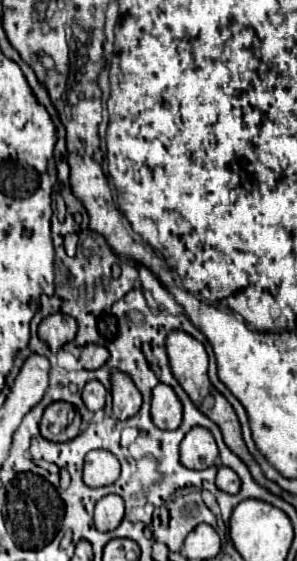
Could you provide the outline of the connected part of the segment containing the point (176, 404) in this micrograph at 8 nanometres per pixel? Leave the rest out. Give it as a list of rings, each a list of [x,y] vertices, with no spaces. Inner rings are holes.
[[[158,384],[152,390],[152,422],[162,430],[176,430],[182,424],[182,402],[168,384]]]

